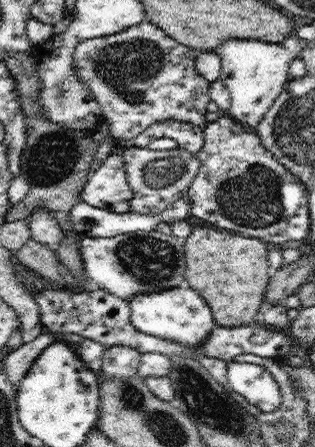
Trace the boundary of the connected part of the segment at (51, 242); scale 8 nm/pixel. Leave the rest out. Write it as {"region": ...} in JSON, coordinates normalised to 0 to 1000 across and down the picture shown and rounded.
{"region":[[[121,463],[95,477],[92,508],[102,532],[140,544],[156,557],[181,566],[190,544],[210,532],[175,483],[140,463]]]}

